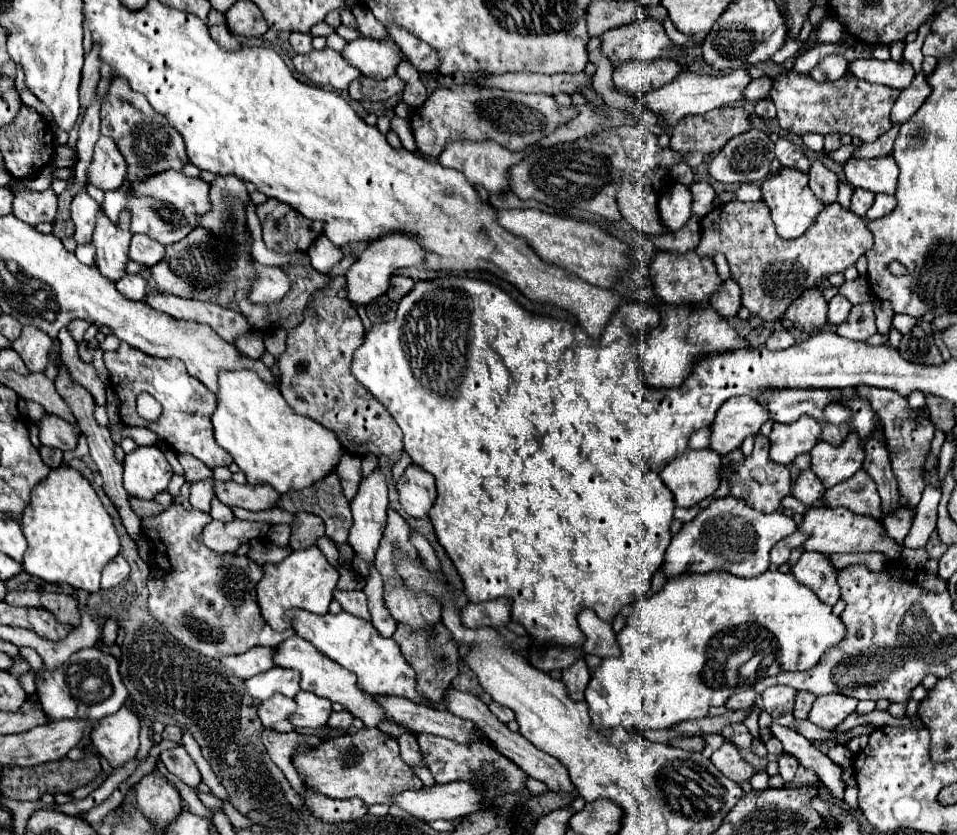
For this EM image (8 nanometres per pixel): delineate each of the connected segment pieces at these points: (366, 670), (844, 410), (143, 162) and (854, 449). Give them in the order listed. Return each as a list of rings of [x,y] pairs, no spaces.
[[[290,611],[292,625],[296,635],[310,641],[318,651],[322,651],[326,657],[336,661],[338,665],[346,667],[348,671],[356,673],[358,687],[372,695],[394,695],[394,697],[406,697],[416,703],[424,703],[432,707],[432,701],[424,695],[418,695],[416,691],[416,673],[406,663],[404,655],[400,653],[400,647],[394,639],[384,639],[370,621],[358,619],[350,613],[338,613],[338,615],[314,615],[308,611]]]
[[[830,403],[830,405],[824,409],[824,413],[826,413],[826,421],[828,421],[828,423],[834,423],[834,425],[838,425],[838,423],[848,423],[848,421],[850,421],[850,409],[848,409],[848,407],[842,407],[840,403]]]
[[[114,77],[114,81],[108,89],[108,95],[104,97],[100,115],[102,115],[100,133],[114,139],[116,147],[120,149],[122,157],[128,163],[128,181],[130,183],[142,181],[142,179],[156,175],[158,171],[166,171],[166,169],[182,171],[182,167],[188,163],[182,135],[178,135],[178,131],[174,131],[174,127],[170,127],[170,123],[166,123],[166,117],[158,115],[158,111],[154,111],[154,107],[150,107],[150,103],[142,95],[134,93],[130,89],[130,85],[126,83],[126,79]]]
[[[850,433],[842,447],[830,447],[828,443],[818,443],[812,455],[812,471],[818,475],[826,489],[842,483],[844,479],[852,477],[858,469],[862,469],[864,449],[858,447],[858,435]]]

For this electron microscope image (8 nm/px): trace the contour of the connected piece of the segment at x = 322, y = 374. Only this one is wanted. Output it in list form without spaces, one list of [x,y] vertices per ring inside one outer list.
[[[334,277],[326,287],[312,293],[304,321],[288,333],[286,351],[278,359],[280,367],[280,393],[286,403],[304,417],[318,421],[336,433],[342,449],[350,455],[400,455],[402,431],[392,415],[354,381],[350,361],[354,349],[364,341],[364,327],[356,309],[338,297],[338,291],[346,285],[344,277]]]

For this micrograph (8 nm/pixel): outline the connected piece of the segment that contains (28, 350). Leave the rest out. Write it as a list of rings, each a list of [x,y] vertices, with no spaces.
[[[22,327],[22,333],[18,339],[12,341],[12,349],[22,357],[30,373],[40,371],[40,361],[48,361],[48,349],[52,339],[38,331],[38,327]]]

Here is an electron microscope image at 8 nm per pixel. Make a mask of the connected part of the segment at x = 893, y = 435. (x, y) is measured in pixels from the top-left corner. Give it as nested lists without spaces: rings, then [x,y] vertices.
[[[858,387],[858,395],[866,397],[872,405],[872,409],[880,415],[880,421],[884,425],[884,435],[888,439],[888,451],[890,451],[890,461],[892,461],[892,471],[898,479],[898,489],[900,495],[908,501],[910,507],[916,507],[924,489],[924,479],[918,477],[922,475],[922,467],[926,461],[926,455],[930,451],[930,441],[934,437],[934,425],[930,423],[930,417],[918,419],[918,411],[914,411],[908,405],[908,399],[898,395],[896,391],[886,391],[878,387]]]

